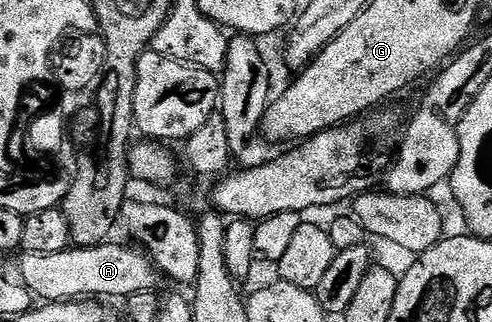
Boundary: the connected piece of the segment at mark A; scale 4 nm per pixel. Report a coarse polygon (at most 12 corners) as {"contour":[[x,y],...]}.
{"contour":[[137,247],[22,252],[17,275],[42,302],[155,291]]}

